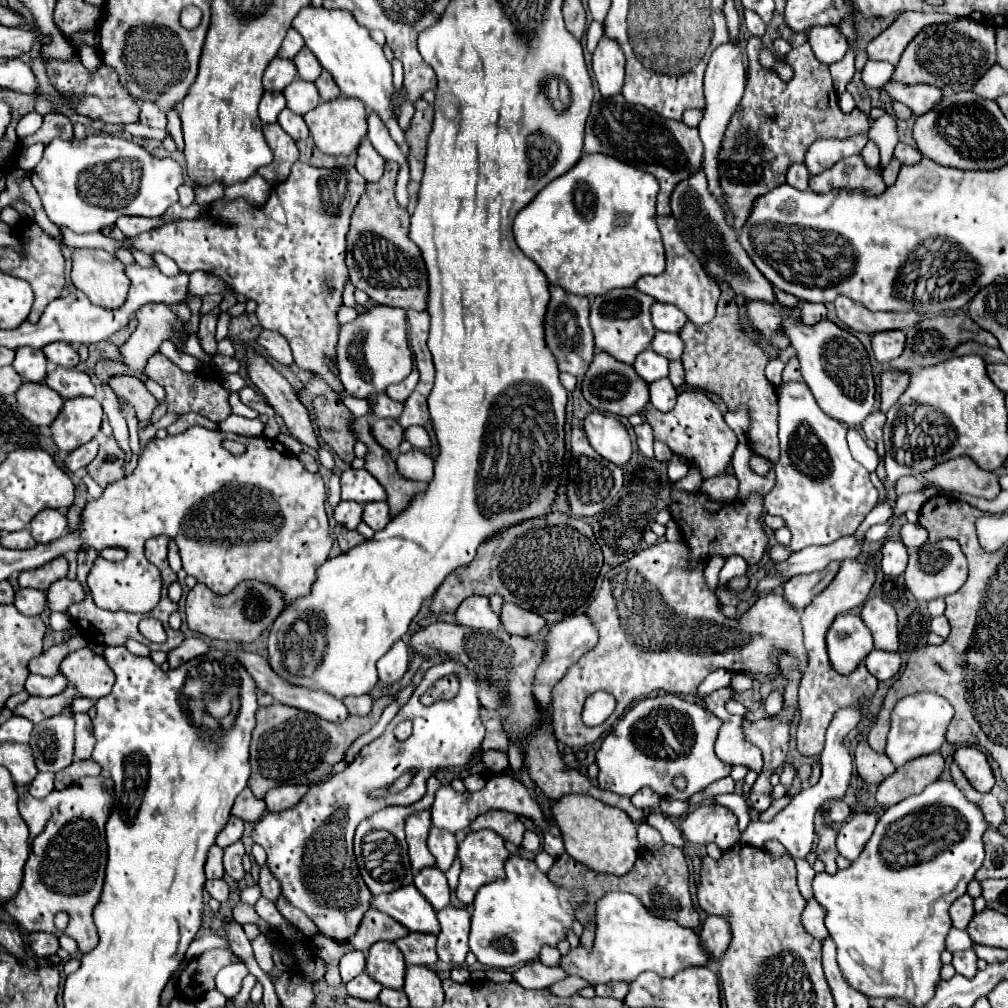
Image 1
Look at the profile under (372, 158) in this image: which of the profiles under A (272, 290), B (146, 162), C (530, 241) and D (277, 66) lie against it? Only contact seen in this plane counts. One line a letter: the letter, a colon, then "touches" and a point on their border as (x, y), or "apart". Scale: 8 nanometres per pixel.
A: touches (360, 174)
B: apart
C: apart
D: apart

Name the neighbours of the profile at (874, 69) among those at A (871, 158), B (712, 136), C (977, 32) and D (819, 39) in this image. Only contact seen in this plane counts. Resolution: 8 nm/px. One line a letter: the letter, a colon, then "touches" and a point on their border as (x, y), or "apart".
A: apart
B: apart
C: touches (892, 73)
D: apart

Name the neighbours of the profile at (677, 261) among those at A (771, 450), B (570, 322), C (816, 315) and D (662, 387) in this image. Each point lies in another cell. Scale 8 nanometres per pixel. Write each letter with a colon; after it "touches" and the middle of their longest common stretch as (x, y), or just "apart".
A: touches (716, 306)
B: apart
C: apart
D: apart

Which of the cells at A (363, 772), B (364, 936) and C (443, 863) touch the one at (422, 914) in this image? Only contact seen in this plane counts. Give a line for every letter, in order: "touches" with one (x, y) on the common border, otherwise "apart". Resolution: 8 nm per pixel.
A: touches (369, 900)
B: touches (391, 917)
C: apart

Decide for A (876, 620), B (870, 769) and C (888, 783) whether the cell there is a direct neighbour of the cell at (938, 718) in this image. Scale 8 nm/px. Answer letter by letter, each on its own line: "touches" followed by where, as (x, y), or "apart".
A: apart
B: touches (889, 759)
C: touches (916, 757)

